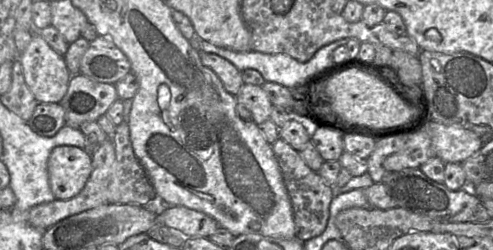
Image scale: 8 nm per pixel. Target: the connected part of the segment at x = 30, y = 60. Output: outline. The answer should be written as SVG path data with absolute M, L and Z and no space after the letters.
M37 33L19 55L23 75L38 103L60 103L70 79L65 59Z

